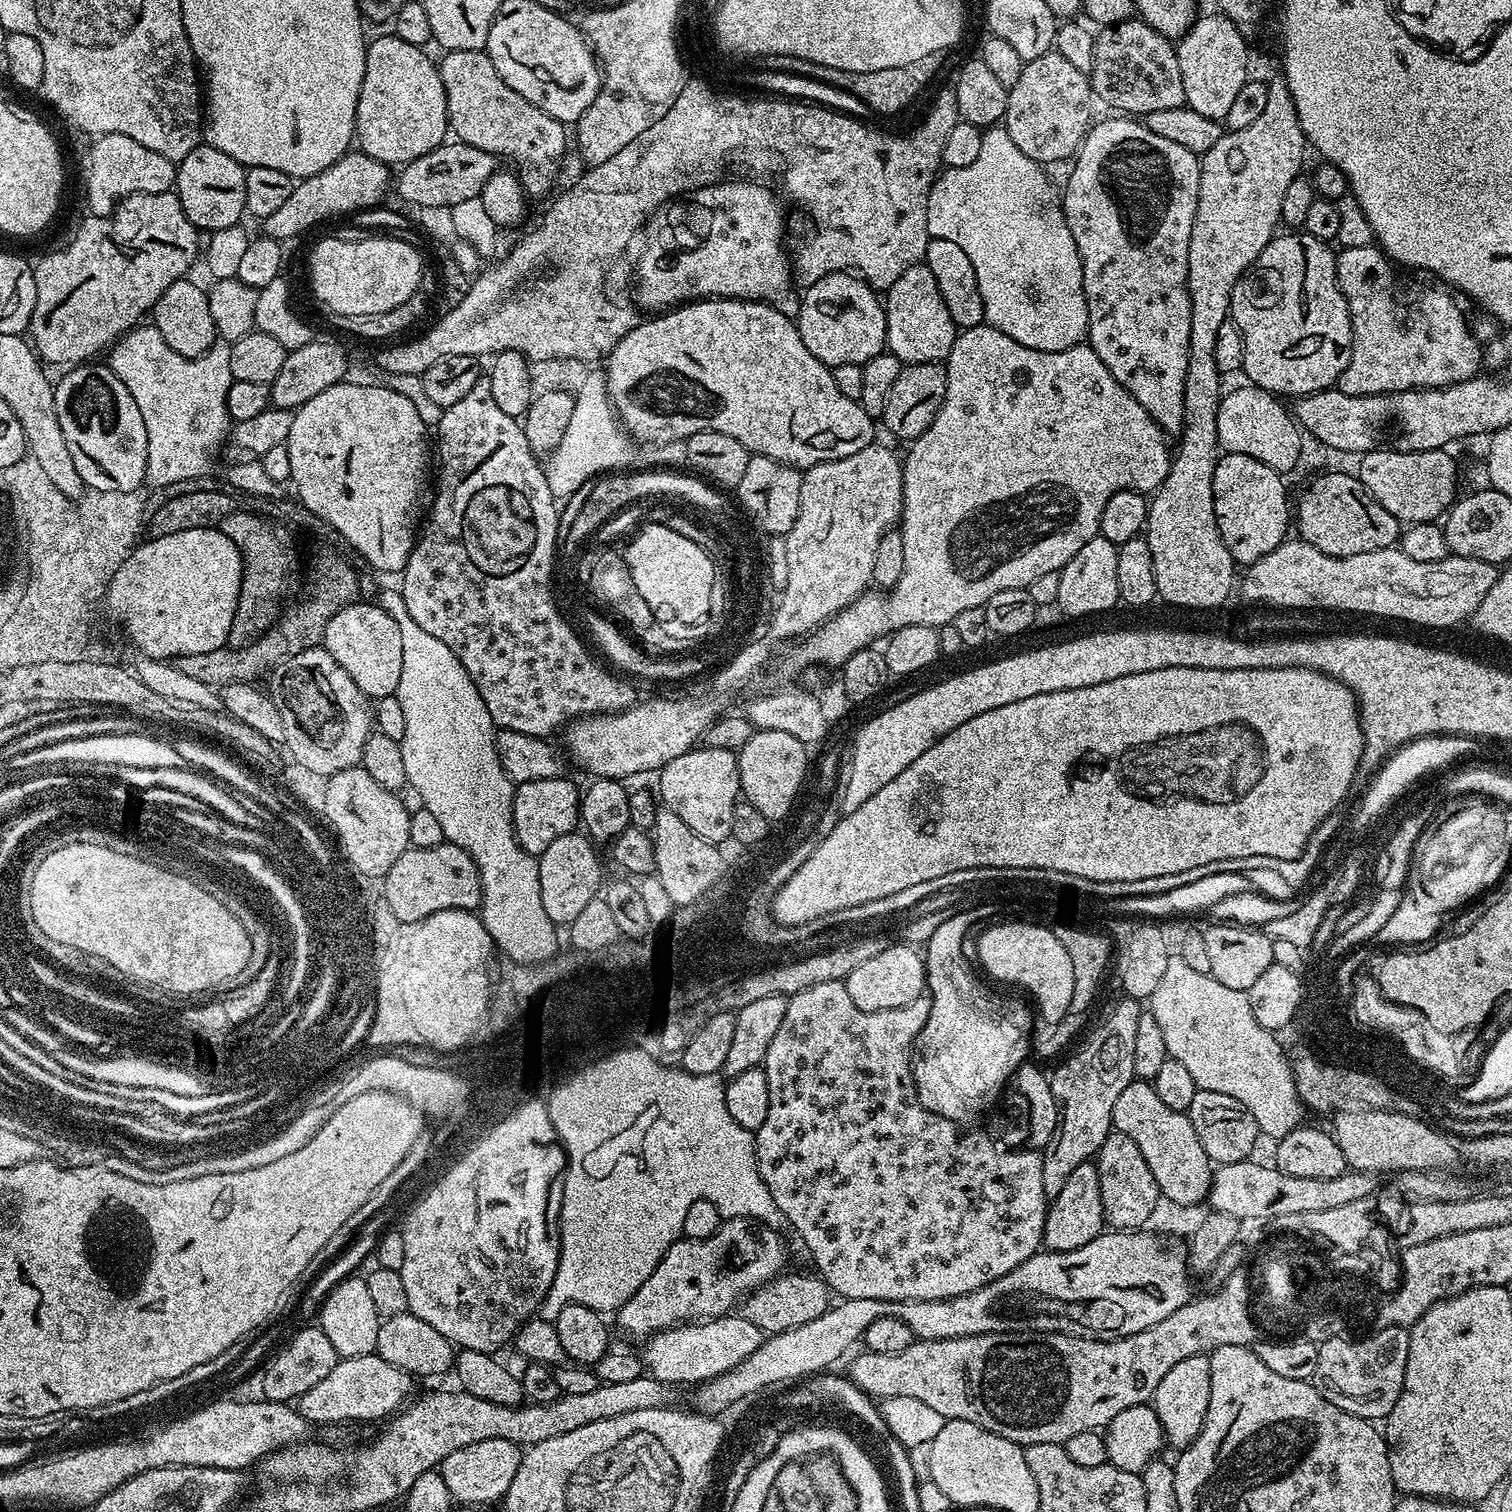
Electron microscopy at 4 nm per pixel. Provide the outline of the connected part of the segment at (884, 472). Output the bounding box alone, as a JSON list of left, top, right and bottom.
[779,442,904,633]

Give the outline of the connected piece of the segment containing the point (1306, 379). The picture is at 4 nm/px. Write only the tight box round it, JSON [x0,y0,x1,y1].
[1230,234,1352,398]

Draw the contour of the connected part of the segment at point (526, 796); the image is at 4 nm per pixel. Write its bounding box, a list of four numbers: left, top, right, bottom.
[512,776,581,857]

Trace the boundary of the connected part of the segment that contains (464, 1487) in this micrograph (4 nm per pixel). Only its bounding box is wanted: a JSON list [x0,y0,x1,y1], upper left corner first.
[438,1438,521,1505]

